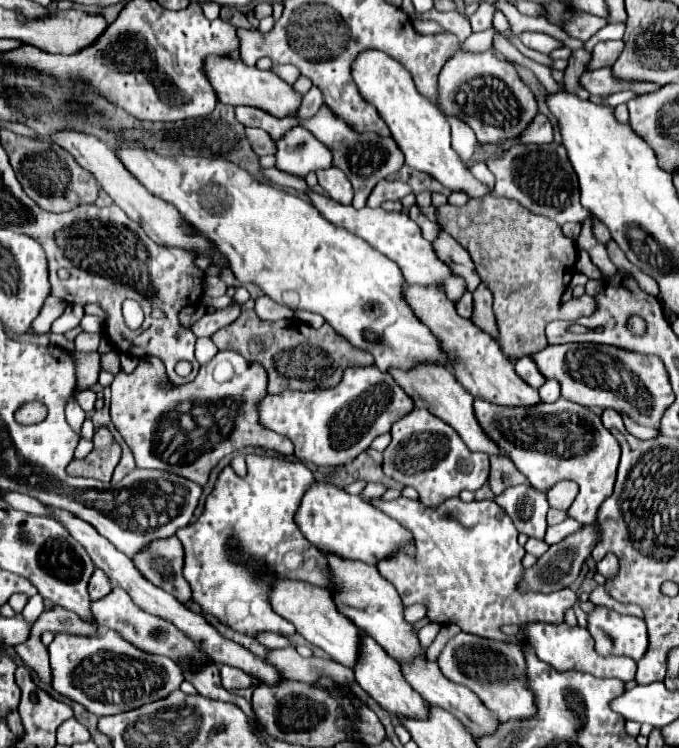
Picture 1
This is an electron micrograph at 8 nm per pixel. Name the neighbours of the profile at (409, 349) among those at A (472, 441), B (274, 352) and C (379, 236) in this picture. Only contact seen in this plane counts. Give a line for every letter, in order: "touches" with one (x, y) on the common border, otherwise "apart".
A: touches (418, 363)
B: touches (350, 342)
C: touches (358, 237)

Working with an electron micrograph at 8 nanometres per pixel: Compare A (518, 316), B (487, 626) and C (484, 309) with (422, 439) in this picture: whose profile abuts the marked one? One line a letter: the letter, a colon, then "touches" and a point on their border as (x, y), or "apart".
A: apart
B: touches (437, 505)
C: apart

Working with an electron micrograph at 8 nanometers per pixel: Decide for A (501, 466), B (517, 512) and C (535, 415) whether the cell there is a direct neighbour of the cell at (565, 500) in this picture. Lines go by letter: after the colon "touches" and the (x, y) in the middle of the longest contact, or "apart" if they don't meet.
A: apart
B: touches (548, 500)
C: touches (569, 480)

